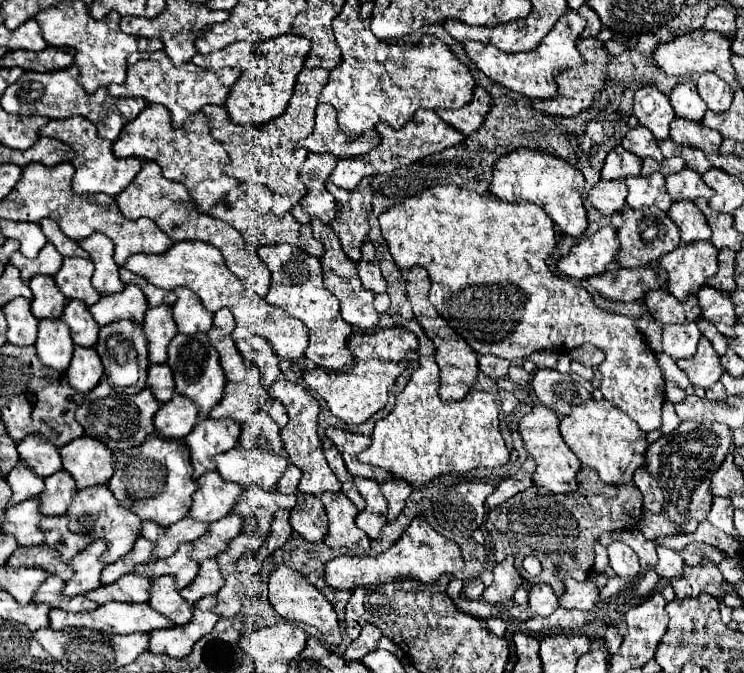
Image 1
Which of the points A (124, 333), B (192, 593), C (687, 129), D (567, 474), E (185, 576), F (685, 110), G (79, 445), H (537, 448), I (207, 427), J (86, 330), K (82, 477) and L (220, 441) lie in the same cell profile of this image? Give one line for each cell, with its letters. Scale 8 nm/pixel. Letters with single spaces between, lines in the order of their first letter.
A
B
C
D H
E
F
G K
I L
J

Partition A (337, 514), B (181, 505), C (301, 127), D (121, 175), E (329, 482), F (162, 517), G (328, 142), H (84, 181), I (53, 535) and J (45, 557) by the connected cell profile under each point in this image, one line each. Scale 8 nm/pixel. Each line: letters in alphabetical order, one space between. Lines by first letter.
A
B F
C
D H
E
G
I
J

